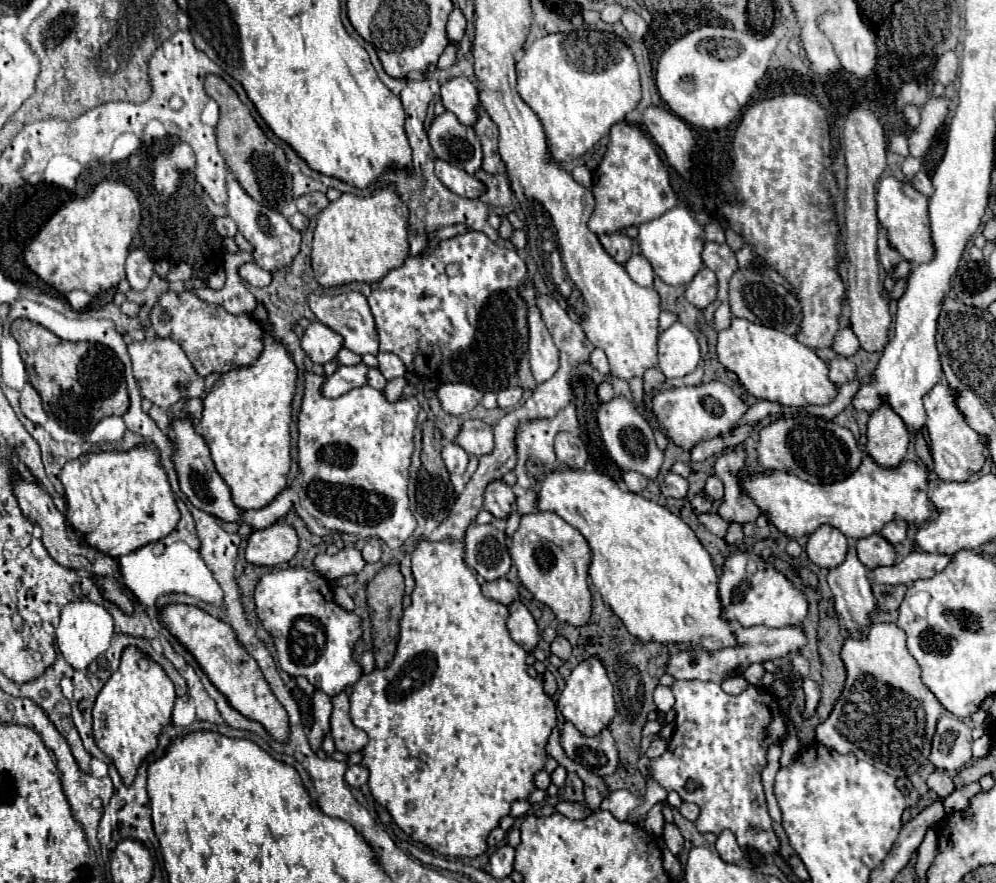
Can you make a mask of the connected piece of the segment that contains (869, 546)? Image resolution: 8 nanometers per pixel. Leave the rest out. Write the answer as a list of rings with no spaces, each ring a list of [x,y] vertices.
[[[872,534],[872,536],[866,536],[866,538],[858,538],[854,542],[854,548],[858,552],[860,562],[868,570],[876,568],[878,564],[890,566],[894,562],[894,546],[886,538],[882,538],[880,534]]]

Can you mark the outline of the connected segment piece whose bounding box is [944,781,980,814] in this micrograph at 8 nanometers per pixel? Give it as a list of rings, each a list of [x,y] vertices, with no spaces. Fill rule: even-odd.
[[[978,781],[968,784],[968,786],[960,788],[960,790],[954,790],[954,792],[944,800],[946,812],[950,814],[952,810],[962,810],[962,808],[968,804],[970,796],[974,796],[974,794],[978,794],[978,792],[980,792],[980,784]]]

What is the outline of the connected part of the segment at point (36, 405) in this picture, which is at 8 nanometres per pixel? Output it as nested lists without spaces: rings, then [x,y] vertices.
[[[26,384],[24,390],[20,392],[20,408],[22,408],[22,414],[28,420],[32,420],[34,424],[42,426],[46,422],[46,412],[42,408],[42,400],[40,400],[38,392],[30,384]]]

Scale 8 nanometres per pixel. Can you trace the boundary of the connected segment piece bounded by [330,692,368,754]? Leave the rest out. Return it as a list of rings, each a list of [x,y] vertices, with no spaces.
[[[340,692],[338,696],[332,698],[332,716],[330,716],[330,734],[334,738],[334,744],[336,744],[336,750],[344,752],[344,754],[352,754],[352,752],[358,752],[366,746],[368,742],[368,736],[364,730],[356,728],[350,720],[350,714],[348,714],[348,696],[344,692]]]

